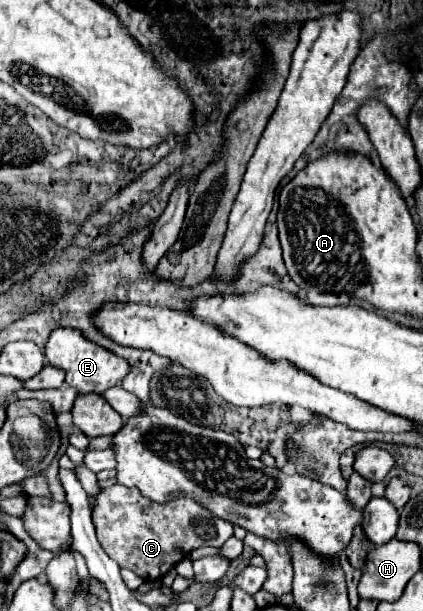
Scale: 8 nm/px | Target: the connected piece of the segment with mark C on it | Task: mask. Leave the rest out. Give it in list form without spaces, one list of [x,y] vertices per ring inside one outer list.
[[[115,484],[101,490],[97,496],[93,522],[101,548],[113,558],[119,568],[129,568],[145,580],[159,580],[179,560],[183,560],[195,544],[225,544],[233,536],[233,524],[211,516],[207,508],[195,504],[191,498],[171,500],[167,504],[155,504],[141,496],[137,488]]]

